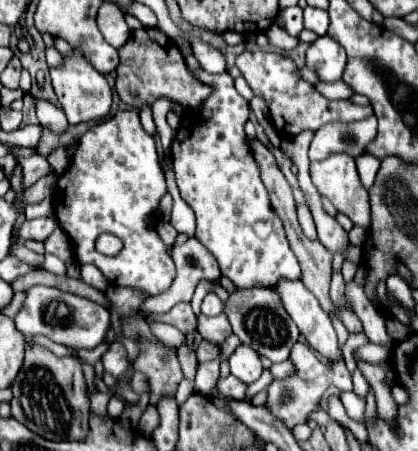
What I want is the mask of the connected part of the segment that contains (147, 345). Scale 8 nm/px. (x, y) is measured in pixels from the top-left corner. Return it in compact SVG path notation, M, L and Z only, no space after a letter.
M139 340L137 344L141 350L133 366L149 378L151 404L155 406L161 394L175 394L177 384L183 378L181 364L177 360L175 348L169 348L165 342Z

